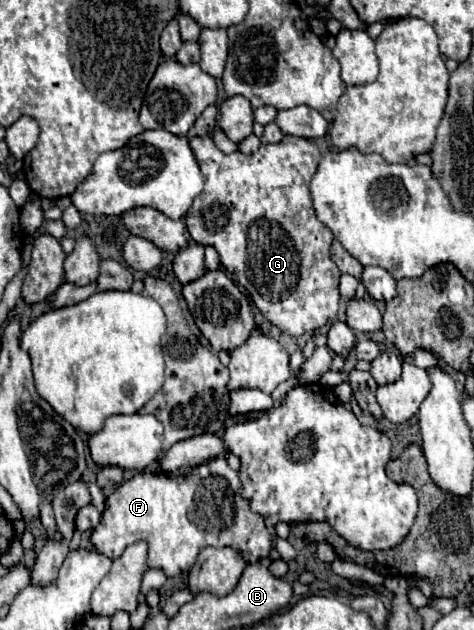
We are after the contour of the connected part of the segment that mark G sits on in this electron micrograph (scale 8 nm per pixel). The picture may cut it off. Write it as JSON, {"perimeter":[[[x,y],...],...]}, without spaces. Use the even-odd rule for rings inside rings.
{"perimeter":[[[194,136],[188,142],[204,174],[204,190],[194,198],[194,204],[184,218],[192,240],[204,248],[216,248],[222,268],[250,292],[256,308],[286,336],[298,338],[336,318],[340,272],[330,260],[330,244],[334,236],[316,218],[308,190],[310,178],[320,162],[320,152],[314,142],[286,136],[278,144],[262,144],[252,156],[244,156],[242,152],[224,154],[216,148],[210,136]]]}

